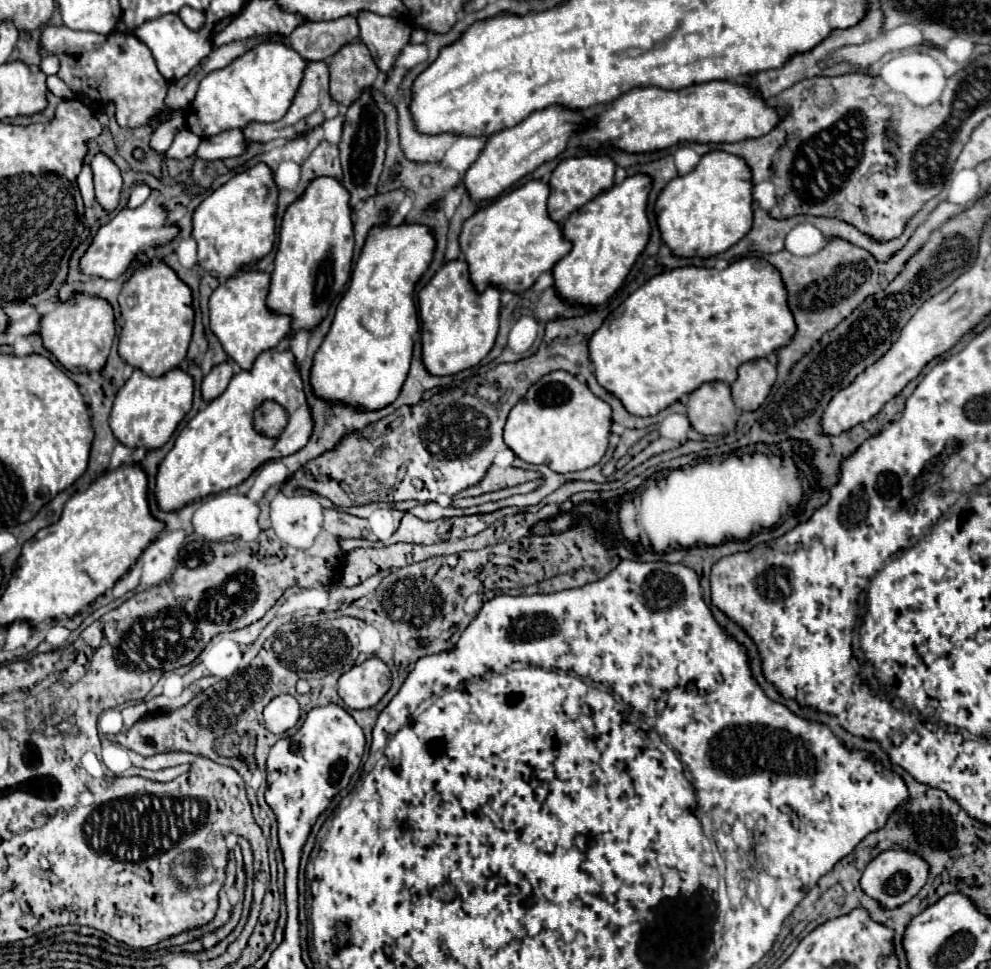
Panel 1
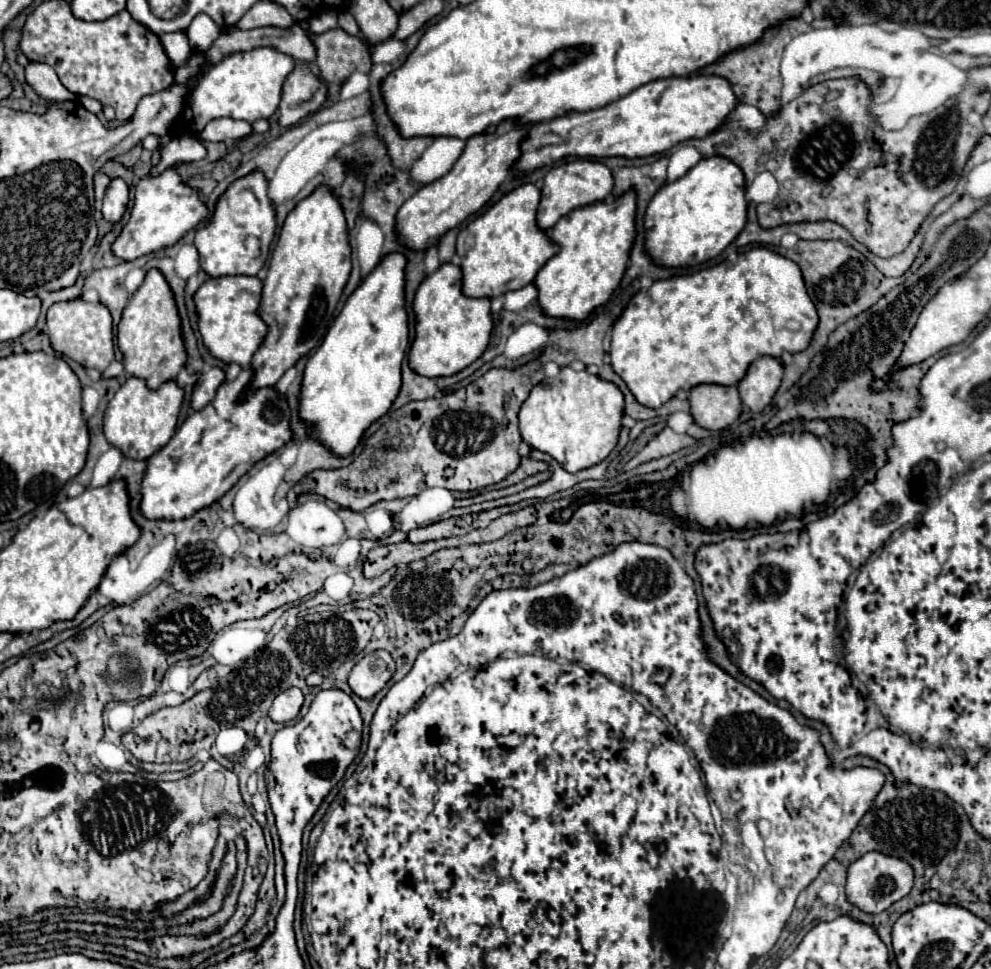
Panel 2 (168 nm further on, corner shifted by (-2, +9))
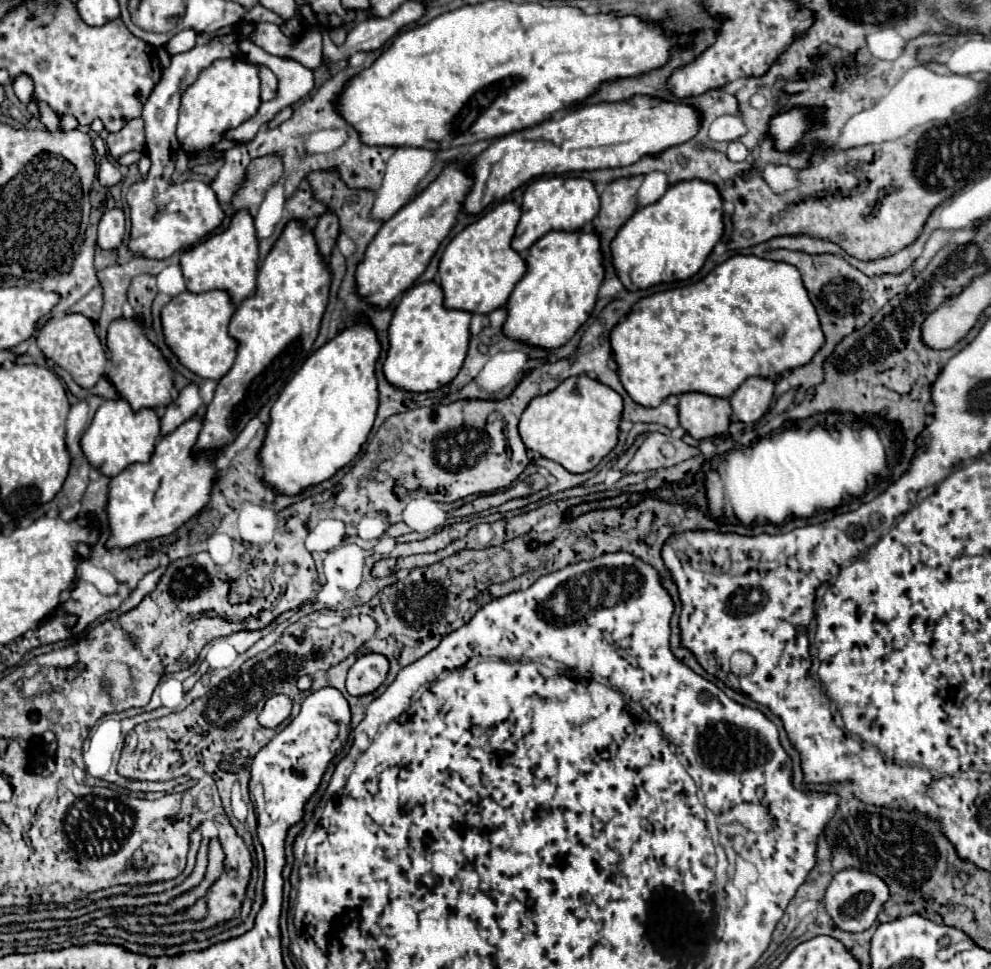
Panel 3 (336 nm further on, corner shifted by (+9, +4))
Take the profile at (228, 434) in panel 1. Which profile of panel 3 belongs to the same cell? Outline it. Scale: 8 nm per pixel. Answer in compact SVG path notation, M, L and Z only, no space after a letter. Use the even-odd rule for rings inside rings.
M193 417L185 421L155 445L151 461L133 463L109 481L105 505L109 517L109 537L105 541L107 549L127 549L143 541L171 535L207 505L213 485L215 457L221 453L211 451L193 457L191 449L199 431L199 419Z

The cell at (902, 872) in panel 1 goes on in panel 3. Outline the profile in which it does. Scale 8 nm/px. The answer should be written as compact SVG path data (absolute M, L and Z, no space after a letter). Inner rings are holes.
M843 869L833 877L831 885L827 887L823 903L825 903L829 917L835 921L839 929L849 931L849 933L859 933L859 931L869 929L875 923L887 899L889 899L889 889L883 879L871 873L863 873L859 869Z

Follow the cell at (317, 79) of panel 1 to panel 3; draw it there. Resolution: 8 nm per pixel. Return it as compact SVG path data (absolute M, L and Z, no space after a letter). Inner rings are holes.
M259 67L259 79L261 79L261 99L271 101L277 93L277 77L269 67Z

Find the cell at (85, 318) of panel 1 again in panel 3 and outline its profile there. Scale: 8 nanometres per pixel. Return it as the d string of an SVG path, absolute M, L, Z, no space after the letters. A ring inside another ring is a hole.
M71 313L57 321L45 323L37 335L37 347L43 351L47 359L65 369L73 377L73 381L85 389L91 389L105 375L107 369L105 351L101 347L99 337L95 335L95 323L85 315Z

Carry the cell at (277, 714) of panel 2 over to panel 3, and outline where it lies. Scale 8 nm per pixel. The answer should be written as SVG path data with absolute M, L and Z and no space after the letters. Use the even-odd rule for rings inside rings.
M273 695L259 713L259 723L263 727L277 727L289 717L289 713L291 713L291 699L287 695Z

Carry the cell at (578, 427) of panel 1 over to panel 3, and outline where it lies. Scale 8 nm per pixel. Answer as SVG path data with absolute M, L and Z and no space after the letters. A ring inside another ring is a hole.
M569 377L555 391L535 397L521 415L519 433L527 449L561 463L571 473L587 473L617 445L623 399L611 387L587 377Z

